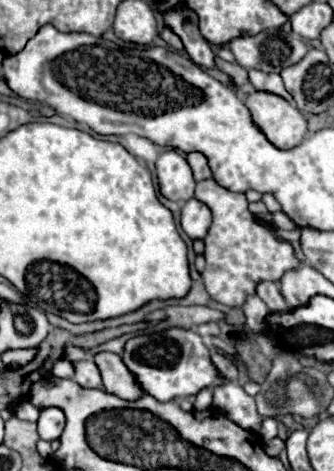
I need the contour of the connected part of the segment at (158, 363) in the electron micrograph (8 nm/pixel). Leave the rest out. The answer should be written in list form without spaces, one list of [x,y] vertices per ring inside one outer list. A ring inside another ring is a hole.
[[[170,328],[160,334],[142,334],[126,342],[124,364],[130,372],[136,374],[136,380],[142,384],[144,392],[154,396],[158,402],[170,402],[182,396],[196,396],[204,388],[222,386],[226,378],[218,374],[218,368],[210,360],[210,352],[204,346],[202,338],[192,330]]]

